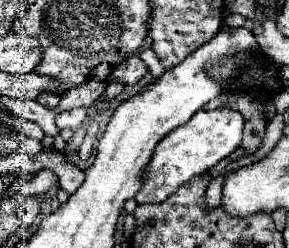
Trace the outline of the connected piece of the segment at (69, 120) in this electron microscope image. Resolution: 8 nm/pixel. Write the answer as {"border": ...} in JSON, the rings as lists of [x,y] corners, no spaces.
{"border":[[[74,108],[74,110],[68,110],[68,112],[62,112],[56,116],[56,128],[58,130],[64,130],[64,128],[70,128],[70,130],[76,130],[78,126],[84,124],[88,112],[86,108]]]}

